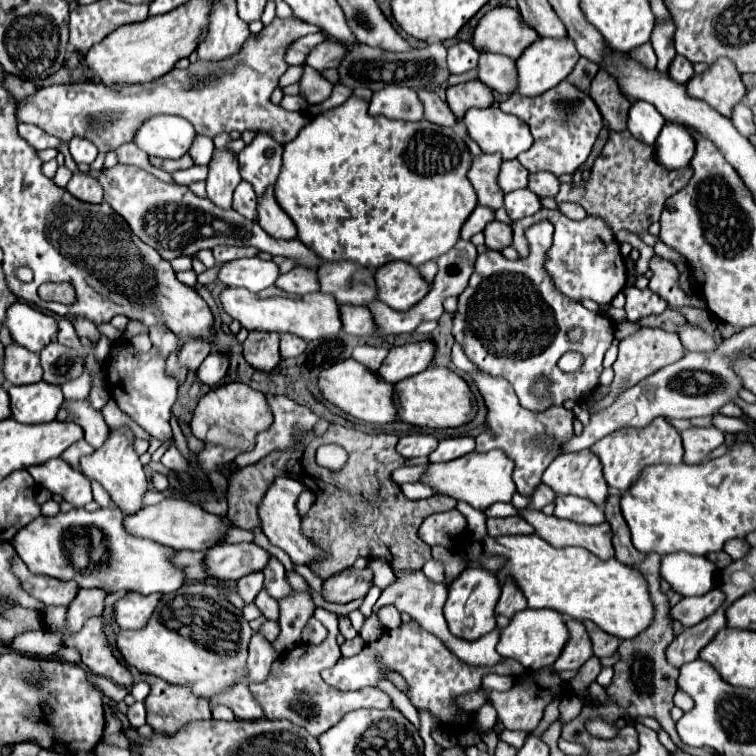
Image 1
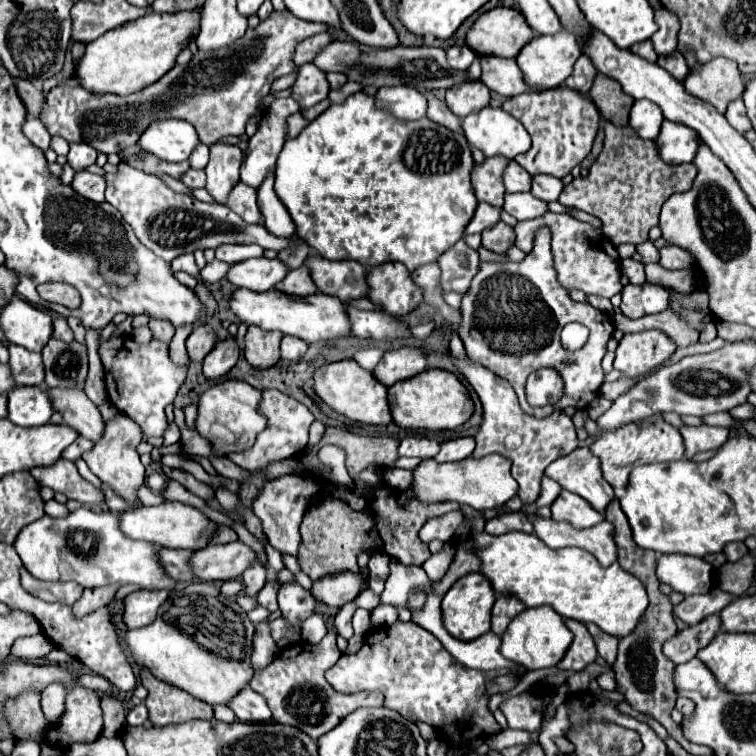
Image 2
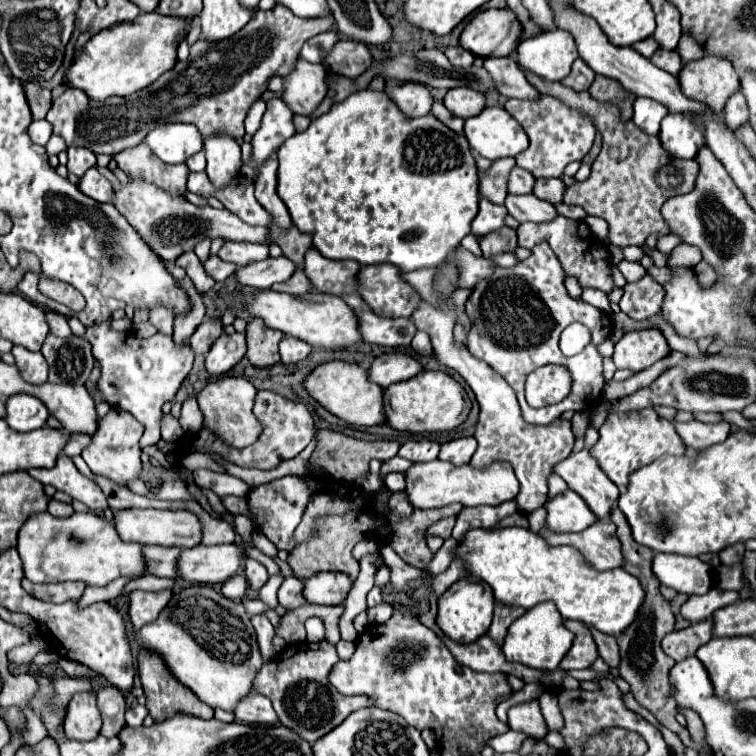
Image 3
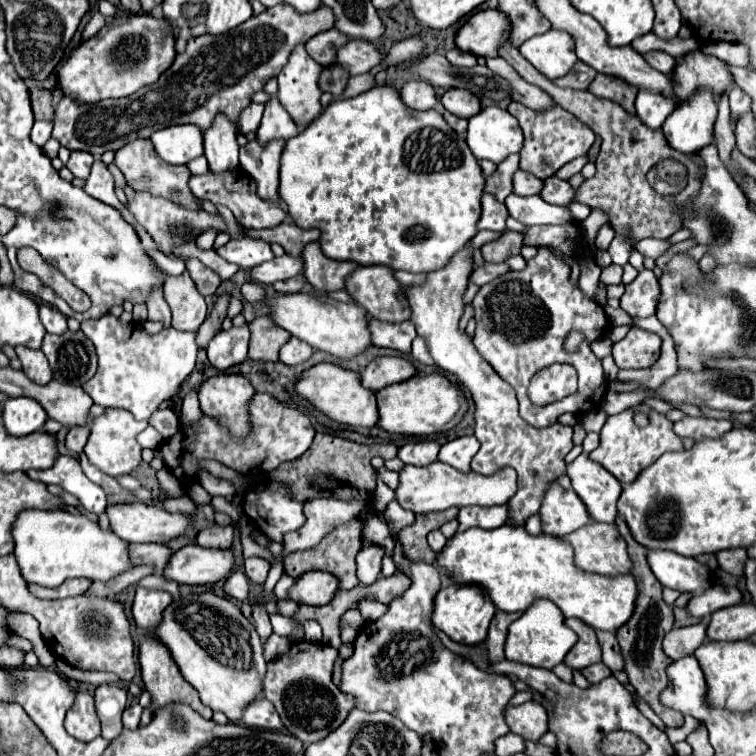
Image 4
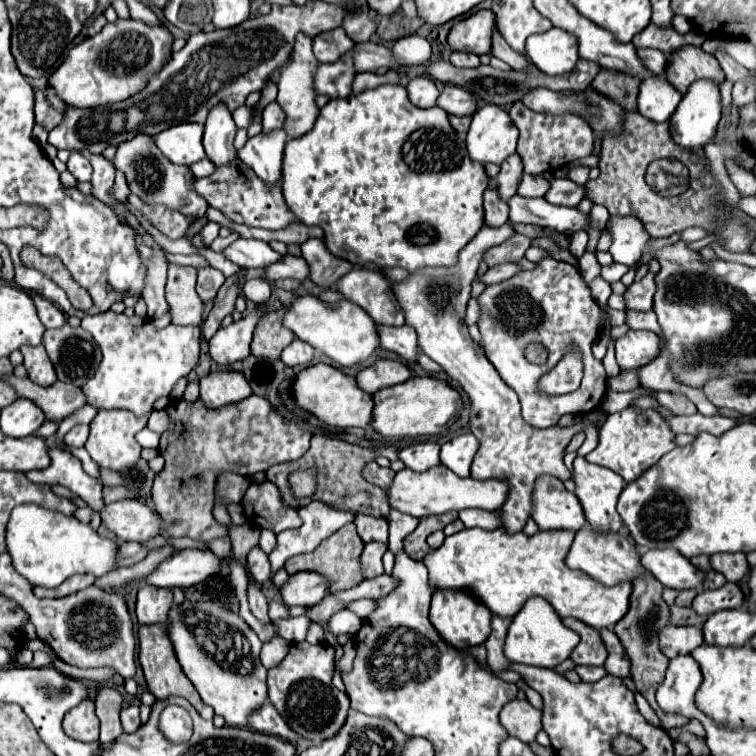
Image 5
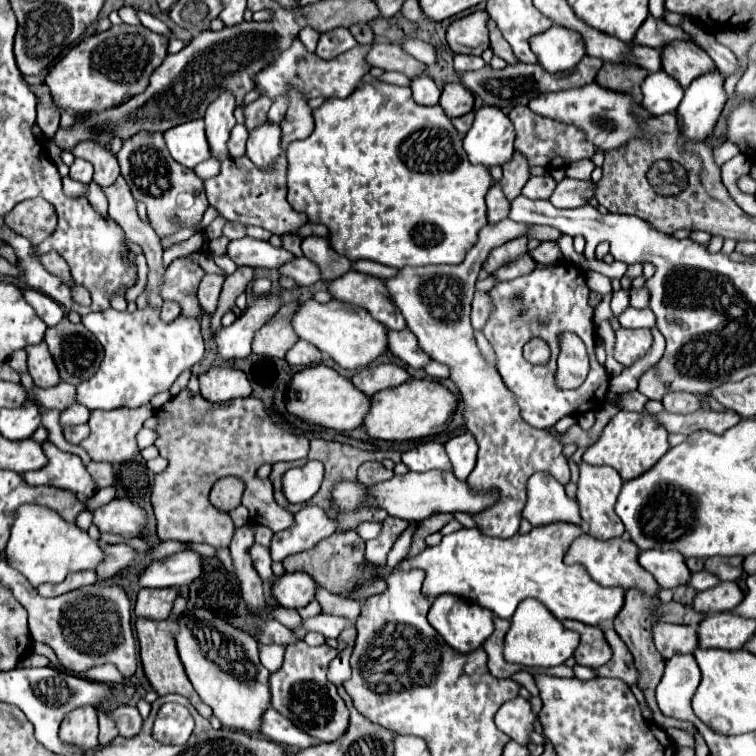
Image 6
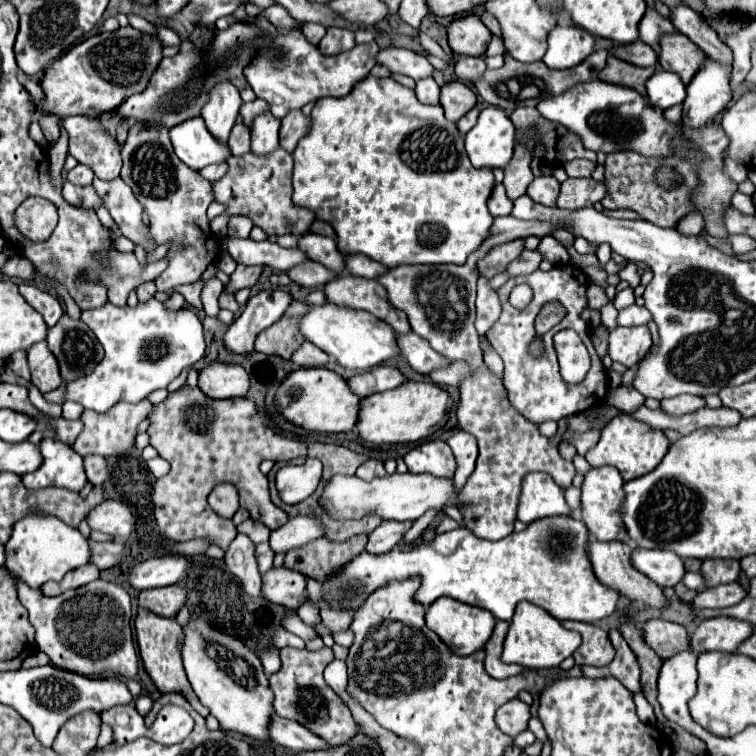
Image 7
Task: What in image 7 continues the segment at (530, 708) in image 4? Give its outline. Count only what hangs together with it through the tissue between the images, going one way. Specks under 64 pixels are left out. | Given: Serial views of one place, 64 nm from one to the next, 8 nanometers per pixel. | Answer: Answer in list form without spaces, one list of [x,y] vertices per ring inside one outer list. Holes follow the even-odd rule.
[[[514,698],[510,702],[506,702],[498,712],[496,712],[496,724],[502,732],[516,736],[518,732],[528,728],[528,720],[530,720],[530,710],[528,704],[524,704],[522,700]]]

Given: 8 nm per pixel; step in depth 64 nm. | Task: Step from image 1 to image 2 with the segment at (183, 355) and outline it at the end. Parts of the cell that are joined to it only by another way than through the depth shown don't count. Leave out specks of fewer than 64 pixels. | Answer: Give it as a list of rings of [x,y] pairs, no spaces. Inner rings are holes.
[[[204,324],[196,326],[190,334],[190,338],[186,340],[186,348],[188,348],[188,356],[194,362],[202,362],[206,358],[206,354],[214,348],[216,344],[216,332],[208,330]]]

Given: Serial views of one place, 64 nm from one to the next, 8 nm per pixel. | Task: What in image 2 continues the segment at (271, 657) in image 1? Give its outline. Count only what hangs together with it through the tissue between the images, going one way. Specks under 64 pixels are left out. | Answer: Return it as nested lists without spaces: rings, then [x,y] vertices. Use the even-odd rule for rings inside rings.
[[[268,620],[256,624],[256,634],[254,634],[254,654],[252,654],[252,666],[254,670],[266,668],[272,660],[274,654],[278,654],[278,646],[270,636]]]

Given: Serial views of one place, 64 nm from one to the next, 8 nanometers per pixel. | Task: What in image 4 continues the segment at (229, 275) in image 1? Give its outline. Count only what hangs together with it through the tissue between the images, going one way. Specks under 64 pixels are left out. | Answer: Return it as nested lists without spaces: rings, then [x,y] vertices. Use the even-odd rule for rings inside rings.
[[[284,254],[282,258],[274,258],[250,270],[250,280],[262,286],[272,286],[278,280],[288,280],[304,272],[304,262],[300,258]]]

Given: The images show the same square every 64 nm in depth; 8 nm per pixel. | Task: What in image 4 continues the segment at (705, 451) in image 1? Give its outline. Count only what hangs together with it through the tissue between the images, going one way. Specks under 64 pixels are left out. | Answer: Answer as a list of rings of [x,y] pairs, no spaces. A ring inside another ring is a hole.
[[[684,416],[682,420],[674,422],[674,432],[684,438],[684,436],[690,436],[694,438],[696,442],[702,440],[702,438],[720,438],[722,434],[726,434],[728,430],[734,428],[734,422],[732,420],[714,420],[714,418],[690,418],[690,416]]]

